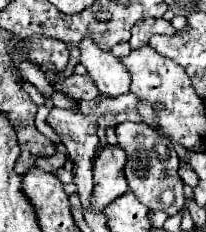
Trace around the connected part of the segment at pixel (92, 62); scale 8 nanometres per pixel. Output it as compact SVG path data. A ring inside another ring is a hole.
M84 38L80 44L80 64L86 66L102 96L116 98L130 92L130 76L124 64L116 56L112 56L112 52L96 48L90 38Z

